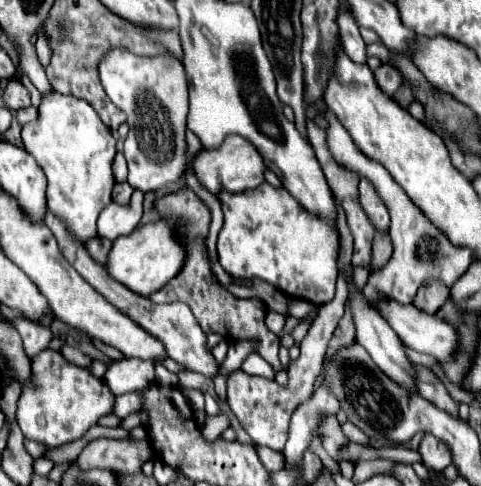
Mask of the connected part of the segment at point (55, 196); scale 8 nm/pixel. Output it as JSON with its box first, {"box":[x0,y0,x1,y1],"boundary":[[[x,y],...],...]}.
{"box":[22,92,116,242],"boundary":[[[48,92],[42,96],[42,102],[38,106],[38,118],[28,122],[22,128],[22,142],[28,154],[34,156],[36,164],[44,170],[48,178],[48,210],[60,218],[66,226],[66,230],[80,242],[86,242],[96,236],[96,218],[98,214],[112,202],[110,194],[114,188],[114,176],[112,176],[112,160],[116,156],[116,140],[106,128],[106,124],[100,120],[96,110],[82,98],[76,98],[72,94],[60,94],[60,92]]]}

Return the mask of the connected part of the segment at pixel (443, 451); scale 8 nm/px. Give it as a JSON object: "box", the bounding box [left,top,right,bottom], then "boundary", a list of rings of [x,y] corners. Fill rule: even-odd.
{"box":[418,434,452,470],"boundary":[[[426,434],[426,436],[422,438],[418,452],[420,452],[420,456],[422,456],[422,462],[424,462],[428,468],[444,470],[446,466],[452,464],[450,446],[446,446],[446,442],[434,438],[432,434]]]}

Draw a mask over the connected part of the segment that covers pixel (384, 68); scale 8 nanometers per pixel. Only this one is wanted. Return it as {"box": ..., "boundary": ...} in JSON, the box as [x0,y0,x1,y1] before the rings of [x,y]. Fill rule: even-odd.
{"box":[374,64,402,96],"boundary":[[[382,64],[378,70],[374,70],[374,76],[378,80],[378,86],[390,96],[402,86],[402,72],[392,64]]]}

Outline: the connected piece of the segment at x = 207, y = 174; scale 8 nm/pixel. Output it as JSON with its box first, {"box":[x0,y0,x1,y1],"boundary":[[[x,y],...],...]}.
{"box":[194,136,266,194],"boundary":[[[230,136],[218,150],[202,150],[200,156],[194,160],[194,170],[198,180],[216,194],[220,188],[228,188],[228,192],[242,192],[246,188],[256,188],[264,182],[266,164],[262,154],[254,144],[244,140],[242,136]]]}

